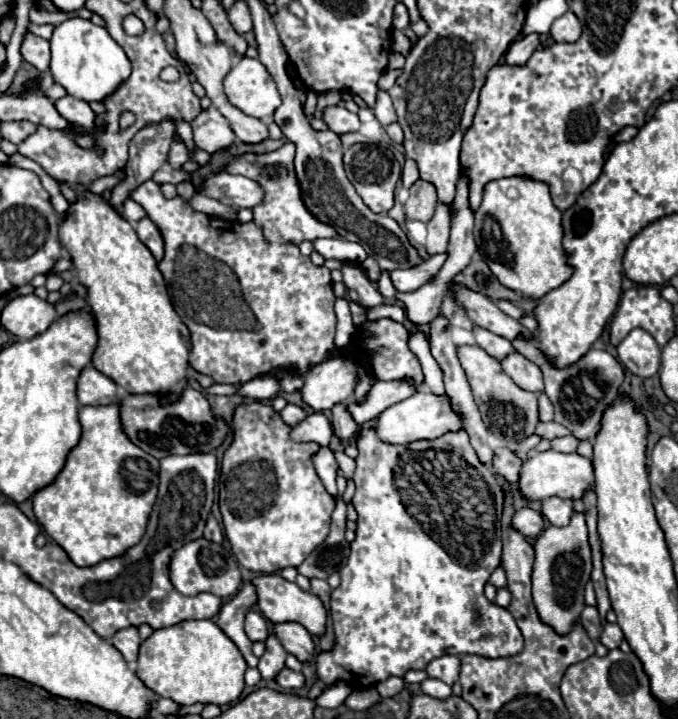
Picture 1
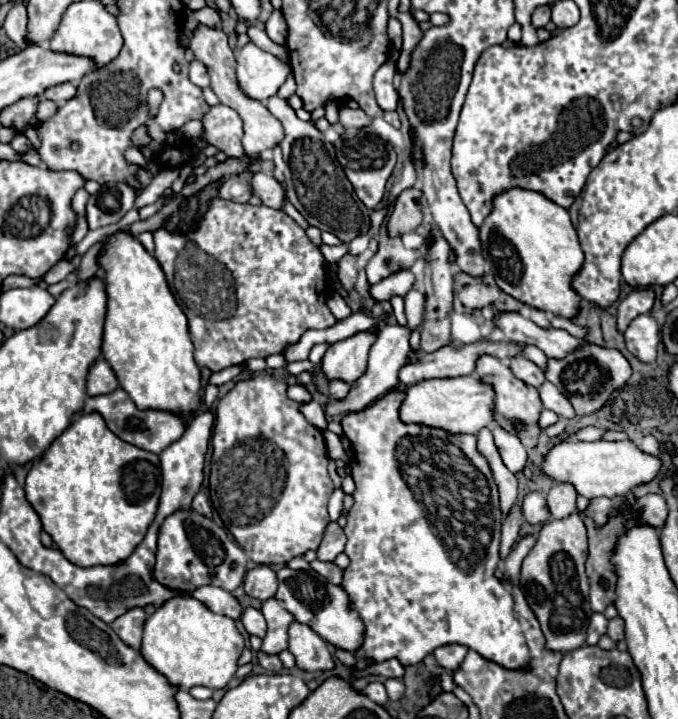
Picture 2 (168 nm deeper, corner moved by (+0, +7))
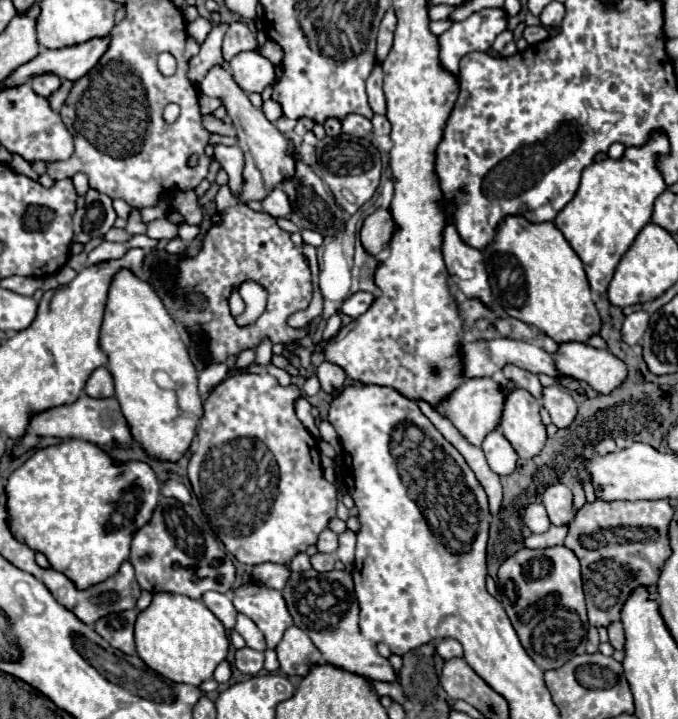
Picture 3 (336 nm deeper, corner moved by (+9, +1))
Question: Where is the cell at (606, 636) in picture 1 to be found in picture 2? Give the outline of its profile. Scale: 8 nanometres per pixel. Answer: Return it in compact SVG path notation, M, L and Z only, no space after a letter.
M615 617L615 619L609 621L607 635L609 635L613 641L619 641L619 639L625 637L625 633L623 633L623 619L621 619L621 617Z

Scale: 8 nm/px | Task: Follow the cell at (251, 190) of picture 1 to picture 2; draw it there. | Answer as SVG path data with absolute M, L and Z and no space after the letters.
M257 171L251 177L251 189L253 189L253 195L257 195L263 201L263 205L281 209L281 203L285 199L285 191L283 191L283 187L277 183L277 179L273 175Z

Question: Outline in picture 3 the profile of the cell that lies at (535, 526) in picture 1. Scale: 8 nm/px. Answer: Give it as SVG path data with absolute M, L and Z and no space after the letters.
M542 503L528 505L526 513L524 513L524 523L526 523L526 527L532 533L544 533L544 531L548 531L550 519L548 519L548 513L546 513L544 505Z

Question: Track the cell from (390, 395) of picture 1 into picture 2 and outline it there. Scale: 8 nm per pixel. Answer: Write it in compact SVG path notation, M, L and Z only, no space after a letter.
M489 341L465 347L441 347L435 353L421 355L415 363L407 363L399 371L401 385L409 387L433 377L461 377L471 375L475 371L475 361L479 355L493 355L493 357L513 357L519 355L521 345L511 341Z

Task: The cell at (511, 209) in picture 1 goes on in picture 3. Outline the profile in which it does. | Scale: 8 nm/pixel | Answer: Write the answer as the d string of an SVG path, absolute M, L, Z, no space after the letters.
M506 217L494 243L484 249L486 271L498 307L520 319L556 343L586 343L602 327L600 313L592 301L592 291L584 265L554 223L530 223L524 217Z

